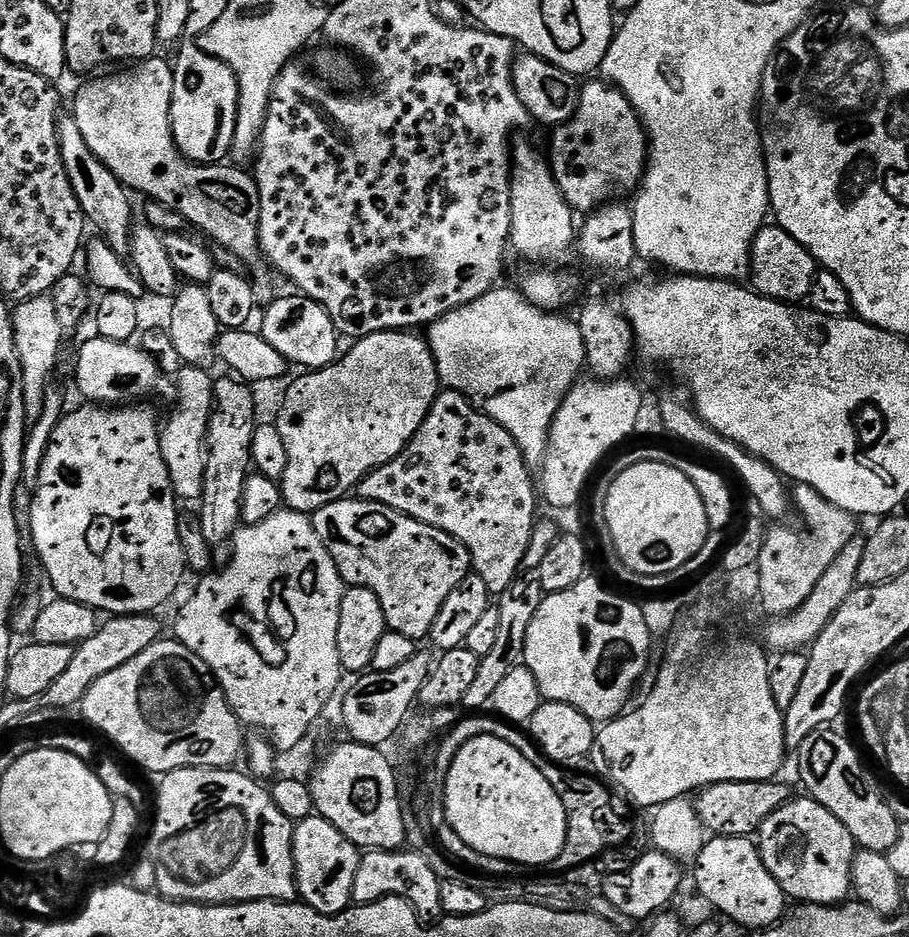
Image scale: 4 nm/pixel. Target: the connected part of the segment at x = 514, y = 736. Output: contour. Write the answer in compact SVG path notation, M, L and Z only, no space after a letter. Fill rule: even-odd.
M499 718L492 719L492 736L510 742L510 746L520 744L520 753L542 770L544 776L552 776L550 786L562 798L562 806L566 806L568 833L566 846L562 854L558 854L554 868L560 874L568 874L571 868L580 868L591 860L596 860L607 848L616 848L628 840L628 824L620 817L616 804L612 801L613 793L607 783L601 782L595 775L579 776L576 772L567 772L567 767L561 766L554 760L549 760L535 743L519 727L513 726Z

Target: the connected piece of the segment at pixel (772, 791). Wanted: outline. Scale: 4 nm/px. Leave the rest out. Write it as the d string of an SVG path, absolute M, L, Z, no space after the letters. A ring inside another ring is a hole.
M783 779L775 780L739 780L738 782L722 782L721 784L712 784L703 789L695 797L694 803L698 810L698 818L707 826L709 833L718 836L747 836L759 833L760 827L764 825L764 820L774 814L782 805L787 804L793 799L794 792L788 784L783 784Z

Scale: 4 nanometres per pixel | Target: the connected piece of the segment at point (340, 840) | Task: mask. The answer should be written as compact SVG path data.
M314 814L292 829L296 867L296 891L303 903L327 916L337 916L352 904L354 877L358 874L361 849L347 840L326 817Z

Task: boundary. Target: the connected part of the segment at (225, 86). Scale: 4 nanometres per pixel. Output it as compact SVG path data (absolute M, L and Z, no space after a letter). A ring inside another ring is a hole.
M185 43L179 49L180 57L174 60L174 94L172 95L172 133L176 149L194 164L210 164L227 157L232 151L234 142L234 126L238 122L238 78L234 78L234 70L226 66L216 56L202 51L199 43Z

